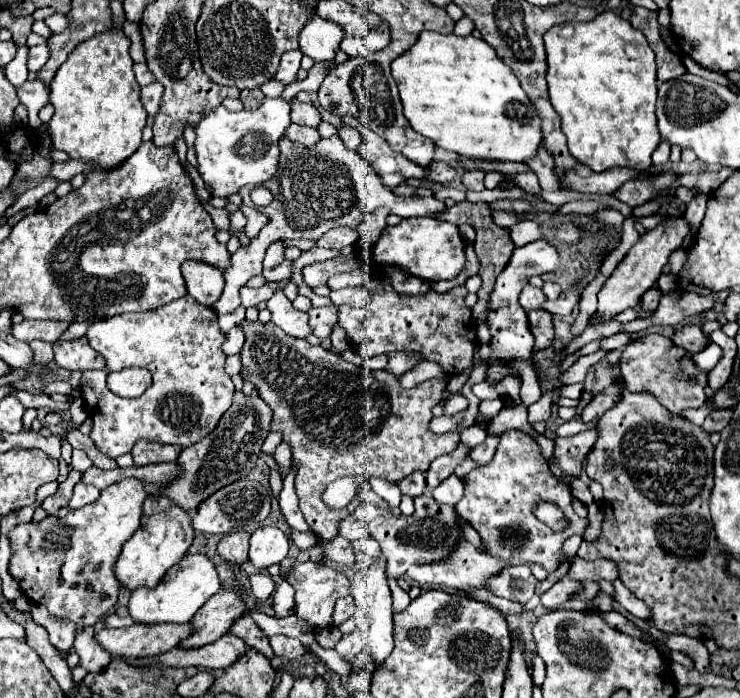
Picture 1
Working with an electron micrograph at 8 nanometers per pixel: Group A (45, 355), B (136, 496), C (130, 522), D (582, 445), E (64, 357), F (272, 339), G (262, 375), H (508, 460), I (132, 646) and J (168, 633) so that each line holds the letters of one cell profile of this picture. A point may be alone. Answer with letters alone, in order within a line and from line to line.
A
B C
D
E
F G
H
I J

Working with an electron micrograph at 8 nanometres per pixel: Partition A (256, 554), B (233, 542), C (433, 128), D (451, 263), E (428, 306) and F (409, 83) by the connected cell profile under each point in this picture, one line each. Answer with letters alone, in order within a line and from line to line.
A
B
C F
D
E

